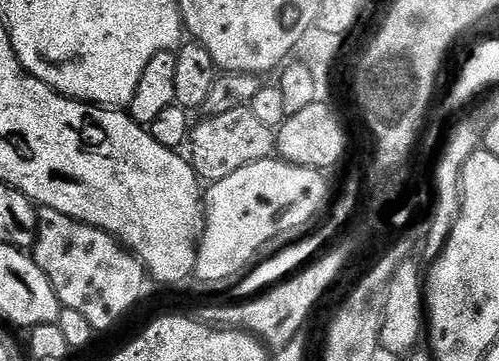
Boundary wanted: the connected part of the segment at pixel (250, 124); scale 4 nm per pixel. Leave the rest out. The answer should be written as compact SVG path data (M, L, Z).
M250 107L225 111L225 115L204 116L202 120L192 128L189 138L189 160L200 182L220 181L233 175L233 171L241 171L241 167L249 167L249 163L264 161L276 152L276 130L265 127Z

